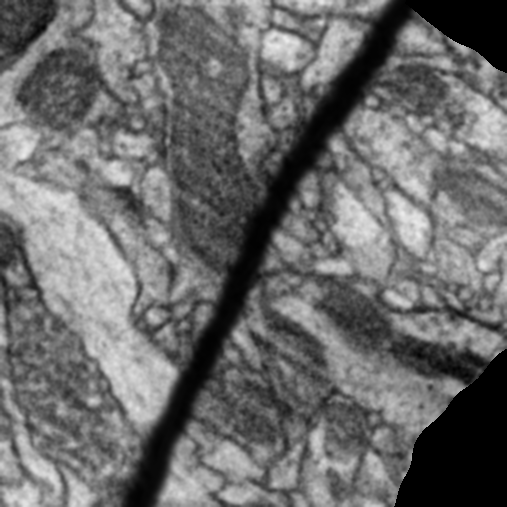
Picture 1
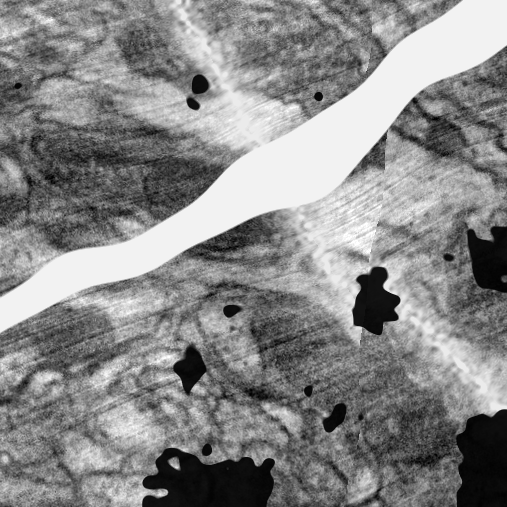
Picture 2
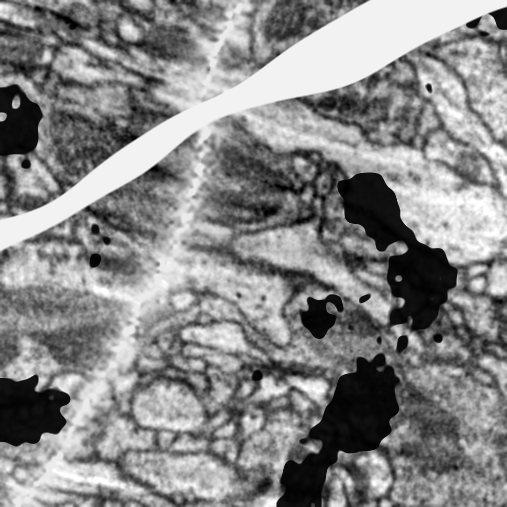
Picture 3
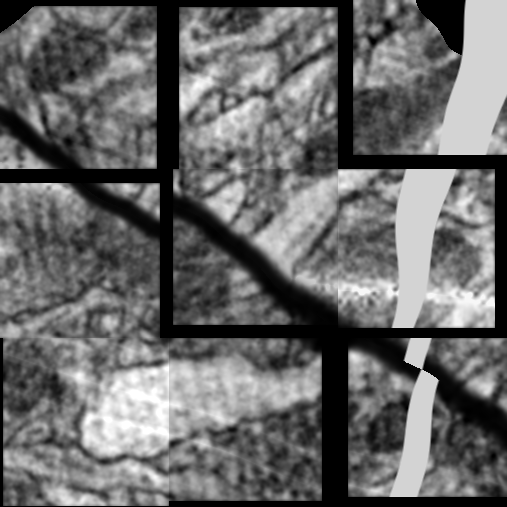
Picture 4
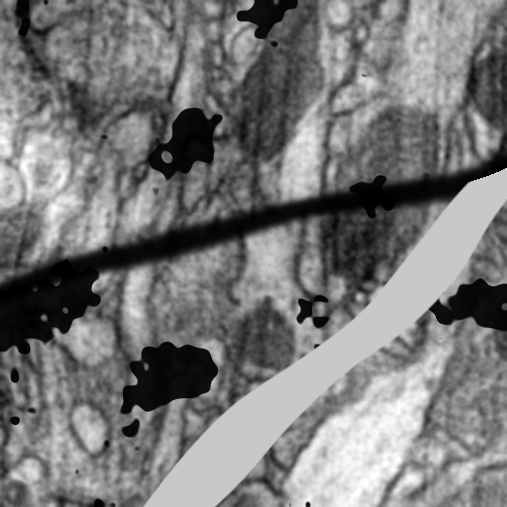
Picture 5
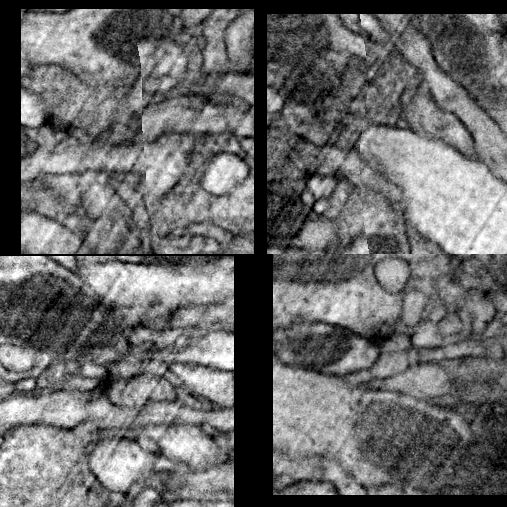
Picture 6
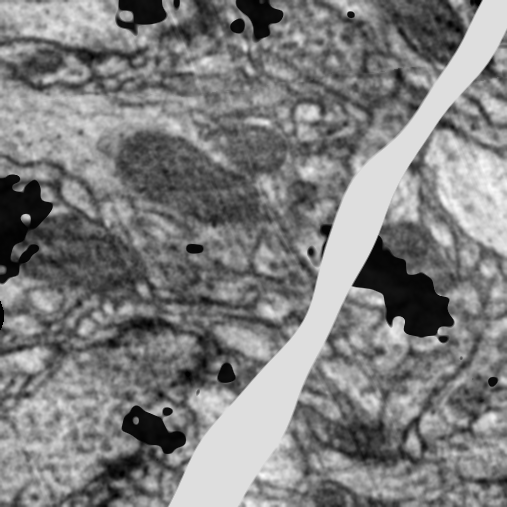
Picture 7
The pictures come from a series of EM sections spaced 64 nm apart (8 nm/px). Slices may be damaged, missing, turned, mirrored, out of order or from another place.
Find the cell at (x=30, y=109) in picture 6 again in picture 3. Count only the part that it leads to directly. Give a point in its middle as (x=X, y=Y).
(x=228, y=338)

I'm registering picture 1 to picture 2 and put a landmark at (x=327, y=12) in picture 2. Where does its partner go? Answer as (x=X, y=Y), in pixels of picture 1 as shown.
(x=15, y=421)

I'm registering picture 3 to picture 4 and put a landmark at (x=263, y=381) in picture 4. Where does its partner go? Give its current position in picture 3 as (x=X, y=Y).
(x=355, y=161)

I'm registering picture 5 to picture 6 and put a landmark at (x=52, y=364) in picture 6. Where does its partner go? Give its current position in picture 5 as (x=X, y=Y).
(x=233, y=85)

